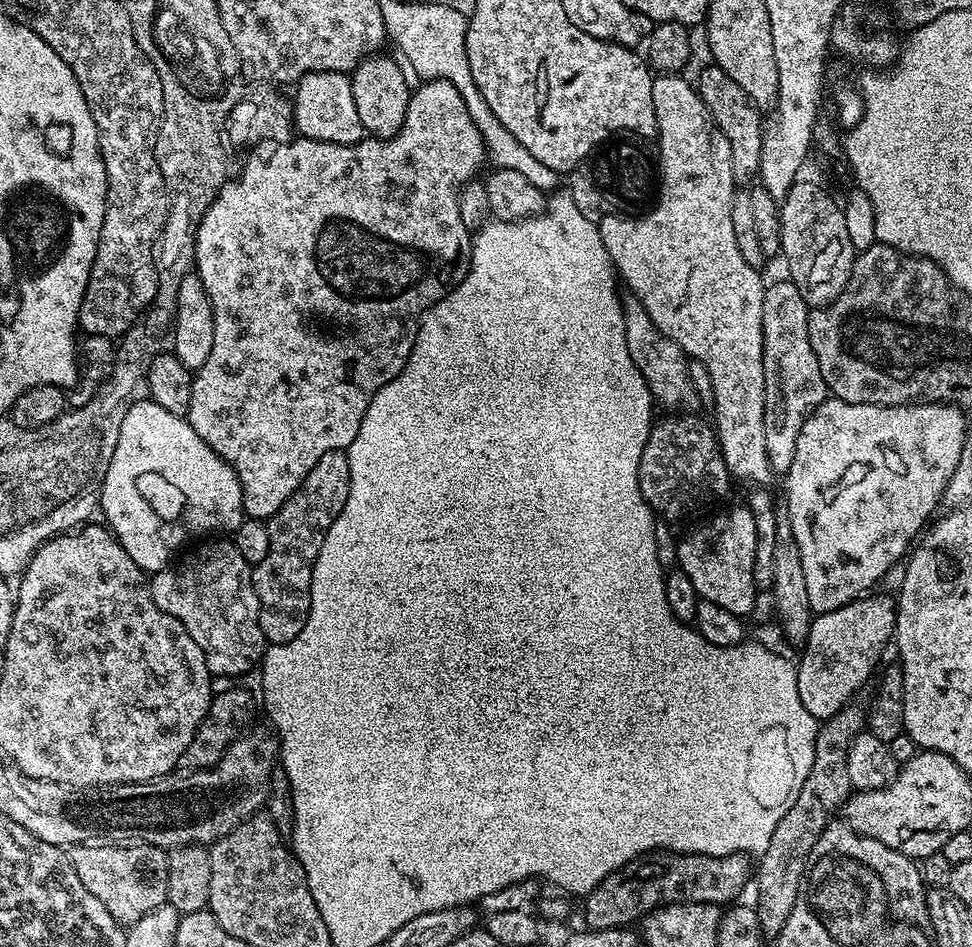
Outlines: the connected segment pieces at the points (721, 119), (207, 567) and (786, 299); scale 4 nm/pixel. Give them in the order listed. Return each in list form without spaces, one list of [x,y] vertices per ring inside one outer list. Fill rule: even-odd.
[[[716,63],[703,70],[694,87],[702,102],[706,102],[706,110],[710,110],[718,130],[722,130],[722,134],[726,134],[726,142],[730,142],[730,170],[734,174],[734,182],[737,186],[751,185],[760,175],[762,162],[762,158],[756,160],[756,154],[762,154],[756,150],[762,150],[766,131],[765,125],[760,125],[761,109],[753,104],[746,90],[742,90],[742,86],[738,86],[738,82],[734,82],[734,78],[730,78],[730,74]]]
[[[224,538],[217,540],[220,540],[217,544],[208,544],[205,548],[190,553],[180,565],[177,563],[155,573],[151,577],[150,587],[154,602],[163,612],[182,622],[186,634],[190,634],[190,638],[198,642],[208,663],[209,673],[219,678],[219,676],[240,676],[251,668],[253,671],[264,655],[266,641],[260,625],[258,594],[252,585],[252,568],[246,562],[246,558],[238,554],[235,543],[228,541],[227,544],[224,541],[227,539]]]
[[[789,278],[769,283],[764,289],[762,312],[762,330],[764,334],[764,393],[766,394],[766,458],[770,462],[773,473],[787,473],[790,462],[794,462],[794,450],[798,450],[798,434],[804,425],[804,417],[816,407],[829,399],[830,390],[822,378],[822,370],[818,358],[814,354],[814,346],[810,344],[808,329],[809,304],[802,296],[802,291]]]

